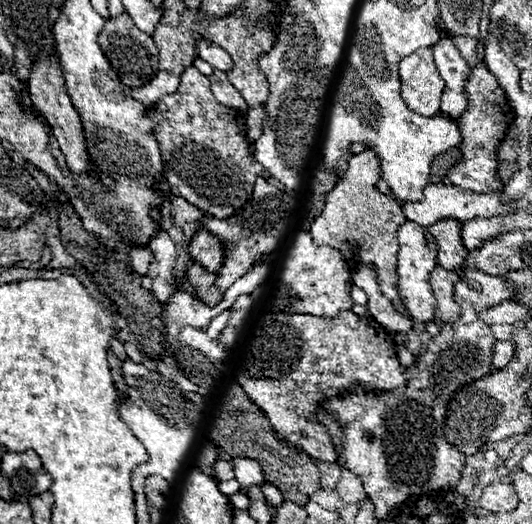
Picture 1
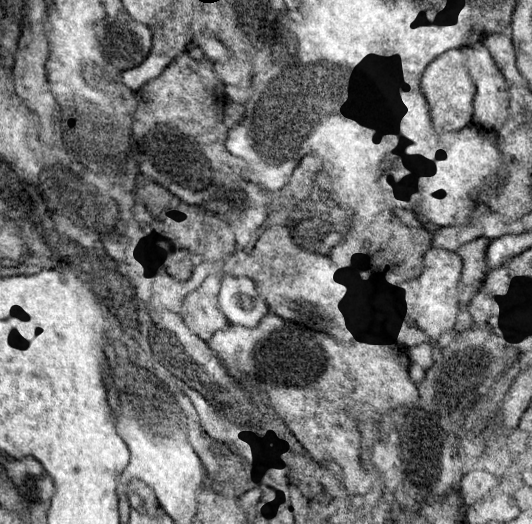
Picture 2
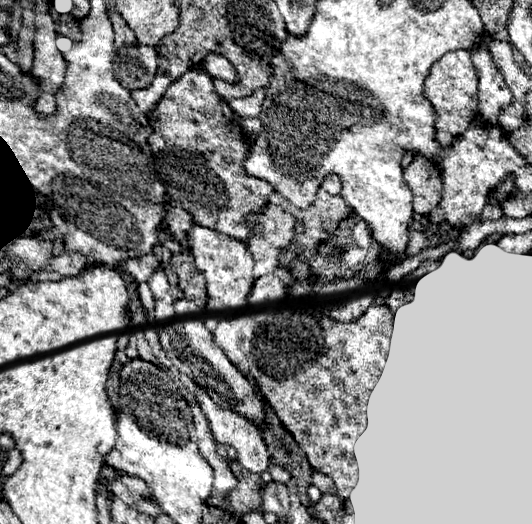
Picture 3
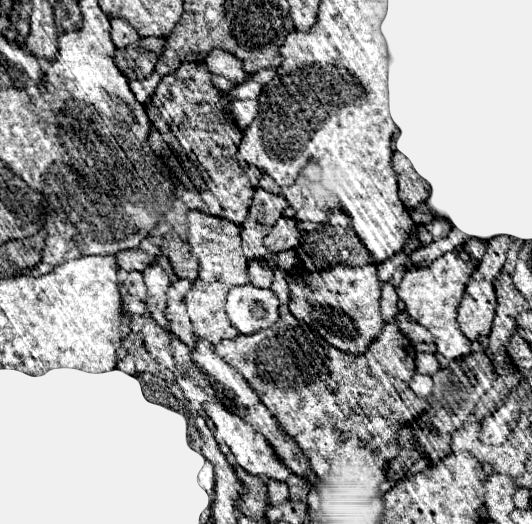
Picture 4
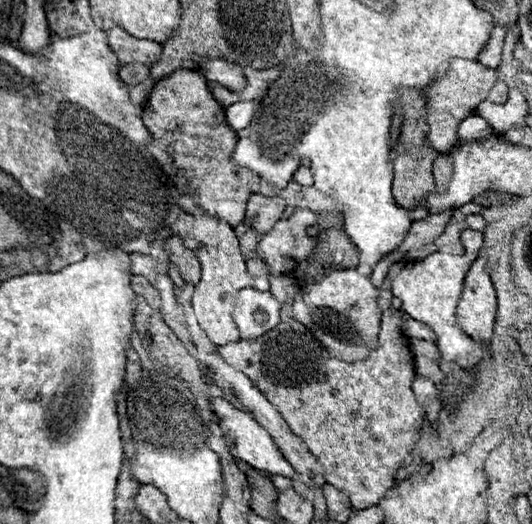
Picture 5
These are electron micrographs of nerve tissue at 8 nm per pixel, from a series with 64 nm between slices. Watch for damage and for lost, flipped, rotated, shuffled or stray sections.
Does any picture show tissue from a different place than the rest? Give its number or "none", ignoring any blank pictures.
none

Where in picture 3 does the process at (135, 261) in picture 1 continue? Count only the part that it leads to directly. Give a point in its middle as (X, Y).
(141, 269)

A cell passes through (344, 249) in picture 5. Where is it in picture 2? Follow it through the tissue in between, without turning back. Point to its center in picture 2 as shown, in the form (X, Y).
(323, 221)

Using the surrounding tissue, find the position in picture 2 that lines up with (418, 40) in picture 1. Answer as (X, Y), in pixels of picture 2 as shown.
(444, 44)

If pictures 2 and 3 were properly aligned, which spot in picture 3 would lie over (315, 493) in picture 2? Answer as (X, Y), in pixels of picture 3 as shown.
(313, 500)

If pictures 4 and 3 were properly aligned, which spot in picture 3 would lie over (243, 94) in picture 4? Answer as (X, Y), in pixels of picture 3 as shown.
(248, 106)

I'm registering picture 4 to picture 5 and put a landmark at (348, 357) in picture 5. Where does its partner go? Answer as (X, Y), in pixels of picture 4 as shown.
(350, 357)

